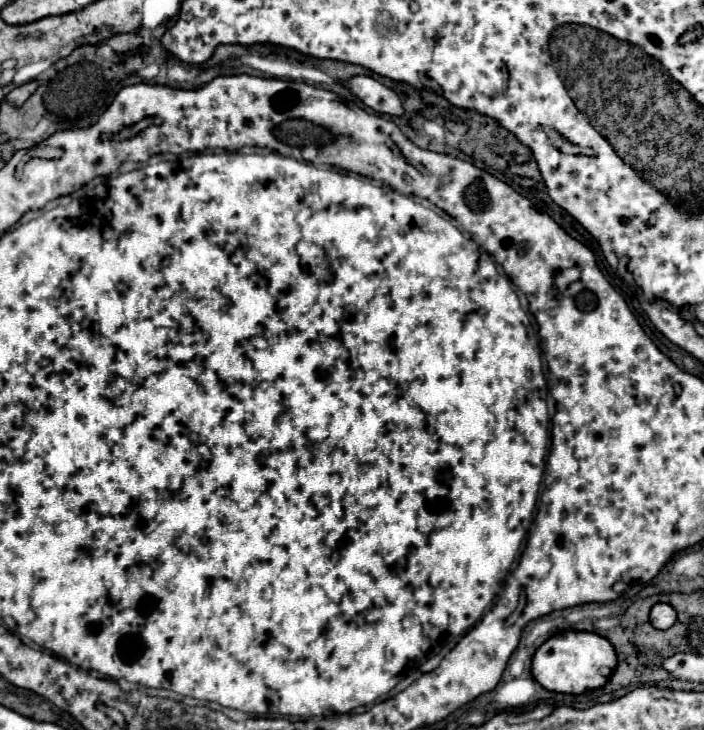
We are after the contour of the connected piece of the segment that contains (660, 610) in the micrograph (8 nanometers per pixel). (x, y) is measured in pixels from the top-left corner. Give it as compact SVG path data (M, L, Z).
M657 604L650 612L652 625L660 630L667 630L675 624L677 612L669 604Z

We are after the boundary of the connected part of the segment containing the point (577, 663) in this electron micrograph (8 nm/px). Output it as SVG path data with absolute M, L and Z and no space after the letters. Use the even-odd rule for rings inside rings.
M565 630L553 634L535 650L531 662L531 674L547 690L563 694L581 694L585 690L595 690L603 686L613 674L615 666L617 666L617 656L607 638L595 632Z

